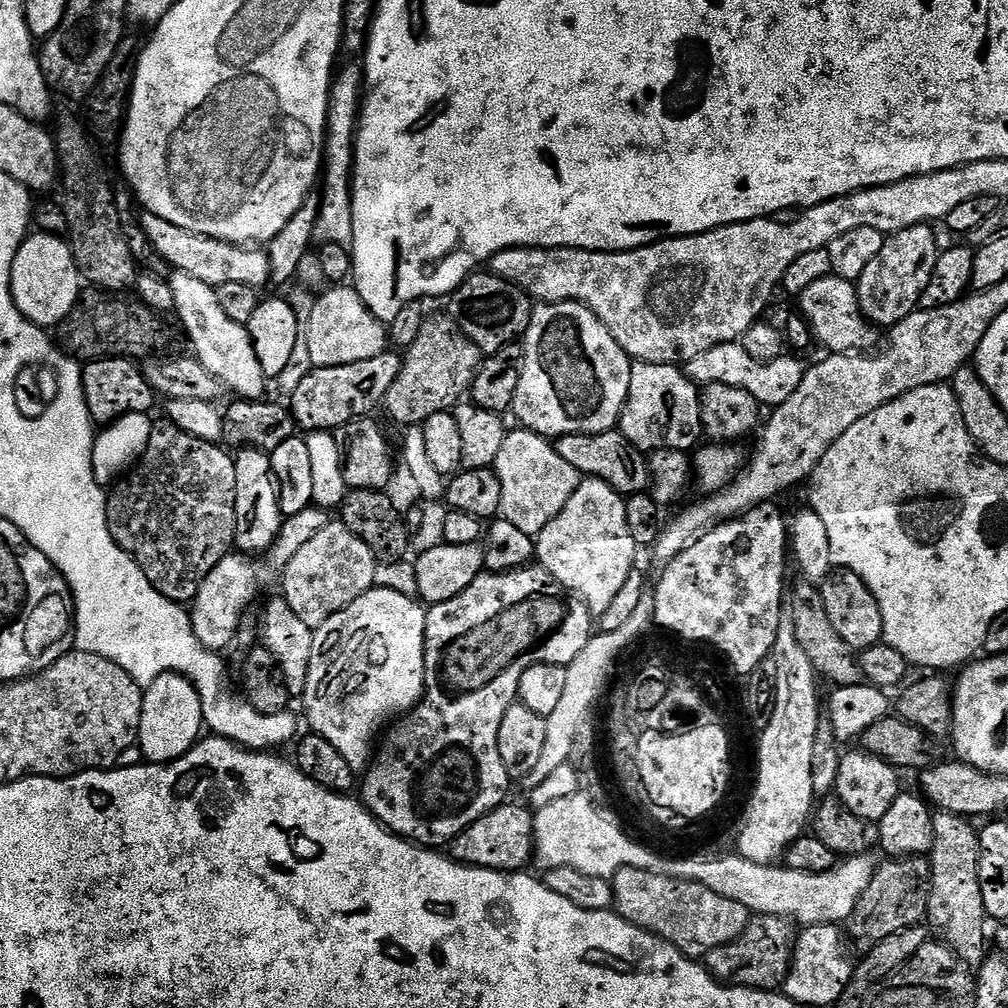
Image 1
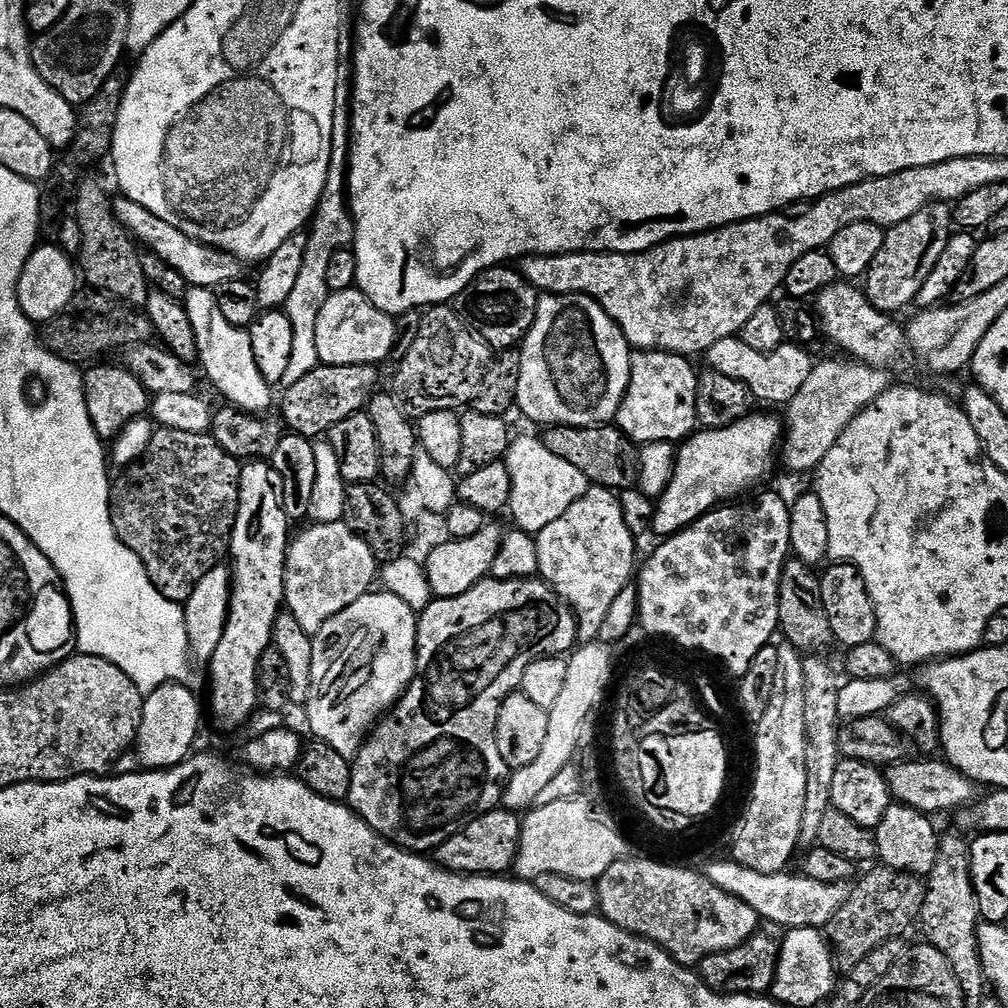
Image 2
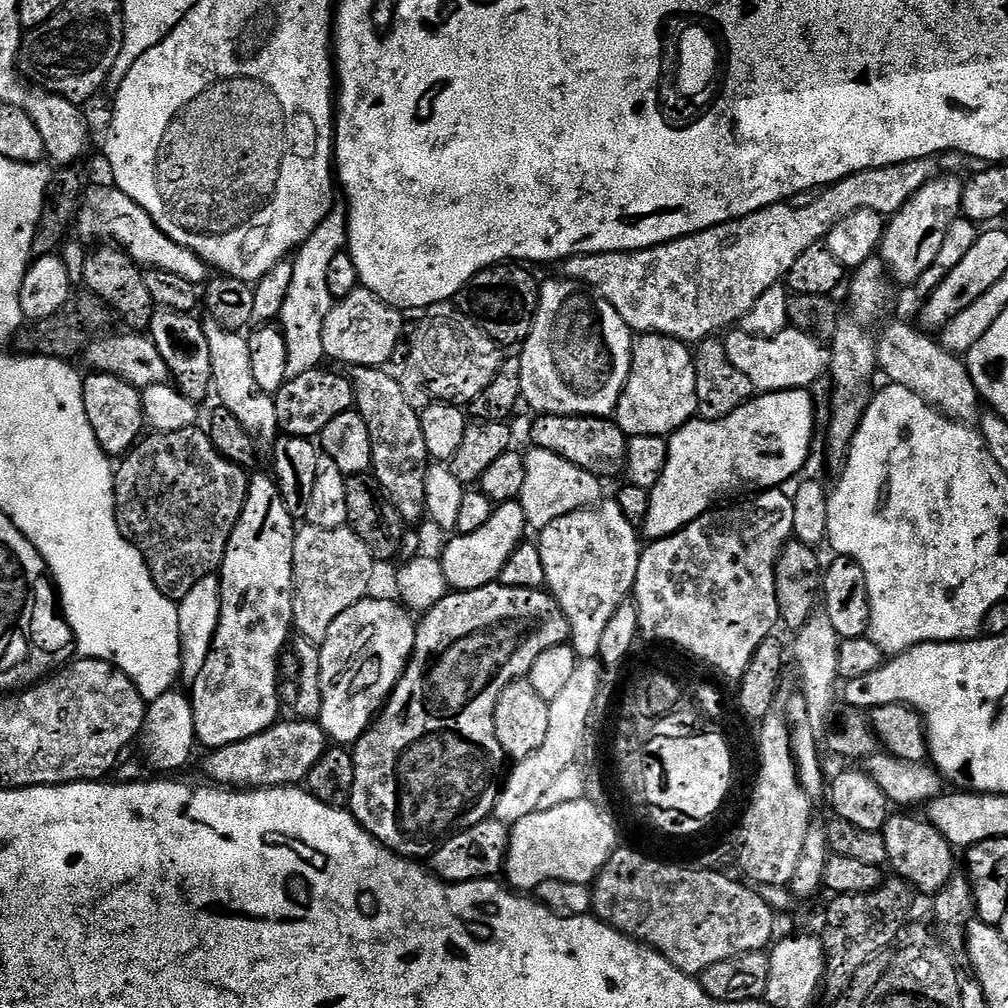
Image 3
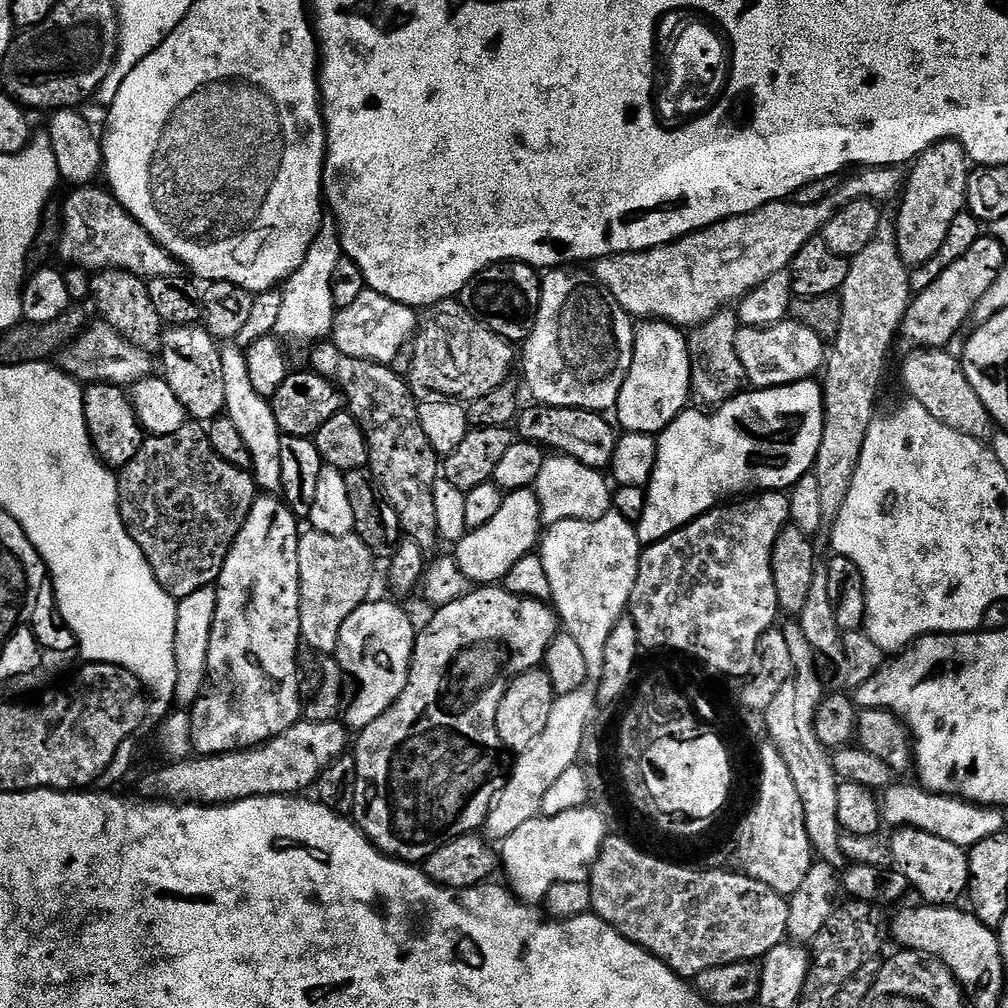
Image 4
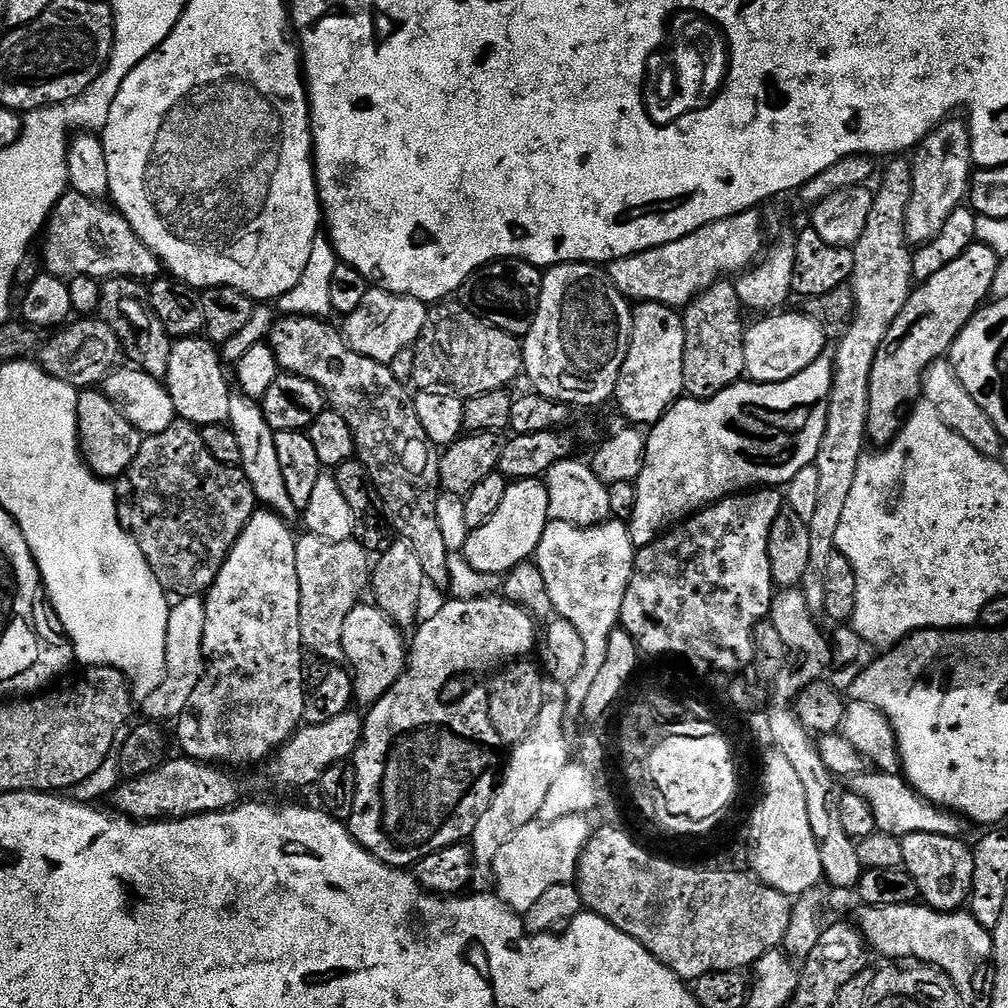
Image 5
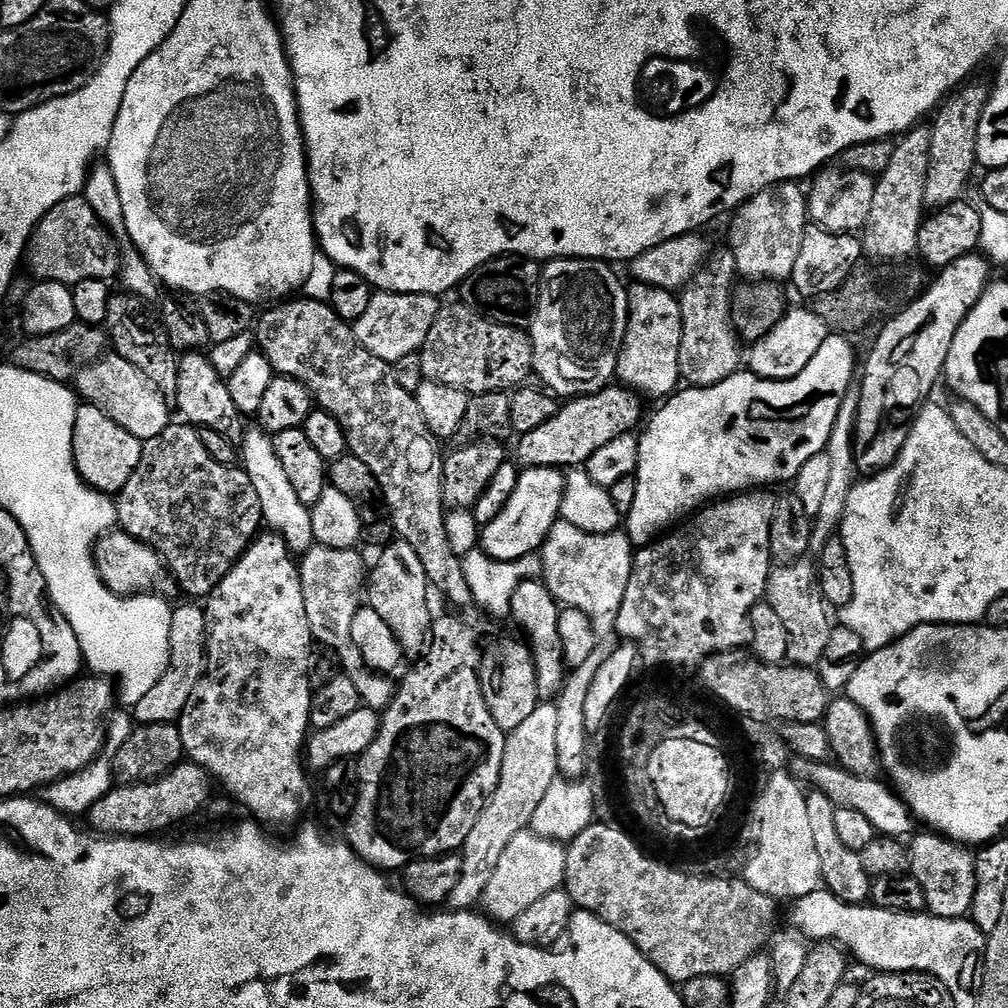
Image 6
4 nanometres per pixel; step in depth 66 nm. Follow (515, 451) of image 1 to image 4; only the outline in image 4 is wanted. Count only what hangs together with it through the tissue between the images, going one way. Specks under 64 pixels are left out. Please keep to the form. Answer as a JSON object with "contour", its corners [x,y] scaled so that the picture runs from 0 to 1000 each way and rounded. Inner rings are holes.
{"contour":[[[559,450],[545,451],[543,455],[541,455],[538,466],[534,470],[530,481],[530,487],[536,499],[537,517],[539,517],[541,521],[547,522],[559,516],[588,516],[589,514],[597,514],[601,509],[608,507],[608,485],[606,483],[603,484],[604,477],[601,475],[601,472],[601,477],[599,477],[599,472],[600,469],[598,467],[581,462],[567,452]]]}

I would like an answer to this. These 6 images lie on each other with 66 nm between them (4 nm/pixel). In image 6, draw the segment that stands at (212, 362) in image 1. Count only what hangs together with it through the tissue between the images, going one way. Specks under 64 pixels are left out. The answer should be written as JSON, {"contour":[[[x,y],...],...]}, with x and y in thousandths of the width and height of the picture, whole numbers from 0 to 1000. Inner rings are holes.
{"contour":[[[257,423],[247,424],[242,430],[240,463],[248,478],[252,478],[252,486],[256,486],[256,498],[260,498],[262,520],[270,523],[267,525],[284,537],[287,548],[301,550],[309,546],[313,540],[310,505],[300,498],[300,494],[296,494],[283,464],[280,463],[280,457],[276,455],[276,446],[272,446],[270,433]]]}

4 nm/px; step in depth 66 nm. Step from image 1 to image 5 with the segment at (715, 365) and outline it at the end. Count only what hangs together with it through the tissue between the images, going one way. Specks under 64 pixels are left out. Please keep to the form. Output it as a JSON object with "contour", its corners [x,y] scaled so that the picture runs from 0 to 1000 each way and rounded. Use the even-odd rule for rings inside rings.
{"contour":[[[774,308],[759,313],[751,321],[743,320],[738,331],[738,350],[741,376],[748,381],[771,381],[796,371],[813,353],[818,352],[822,330],[808,315],[799,313],[797,309]]]}

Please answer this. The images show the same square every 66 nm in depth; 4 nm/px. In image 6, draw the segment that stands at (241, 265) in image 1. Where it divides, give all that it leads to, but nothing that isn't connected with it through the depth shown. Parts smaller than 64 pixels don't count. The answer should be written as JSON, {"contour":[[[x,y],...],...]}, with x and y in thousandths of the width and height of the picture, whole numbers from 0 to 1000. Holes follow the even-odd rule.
{"contour":[[[82,193],[70,194],[58,204],[54,204],[38,220],[38,224],[32,227],[32,235],[28,237],[26,247],[26,266],[37,279],[58,280],[59,282],[73,283],[86,278],[110,279],[119,268],[120,243],[116,235],[112,234],[103,221],[89,208],[89,200],[83,198]]]}

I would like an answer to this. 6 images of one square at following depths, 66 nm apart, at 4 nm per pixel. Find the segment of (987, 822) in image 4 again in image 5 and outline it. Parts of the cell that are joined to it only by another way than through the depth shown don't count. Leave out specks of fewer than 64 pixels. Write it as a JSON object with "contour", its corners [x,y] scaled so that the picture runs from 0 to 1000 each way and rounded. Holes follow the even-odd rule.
{"contour":[[[859,764],[854,770],[846,770],[840,775],[840,785],[855,792],[867,806],[867,815],[871,825],[884,829],[898,830],[903,827],[935,827],[936,829],[955,830],[957,814],[931,799],[917,794],[902,780],[896,769],[888,766],[870,766]]]}

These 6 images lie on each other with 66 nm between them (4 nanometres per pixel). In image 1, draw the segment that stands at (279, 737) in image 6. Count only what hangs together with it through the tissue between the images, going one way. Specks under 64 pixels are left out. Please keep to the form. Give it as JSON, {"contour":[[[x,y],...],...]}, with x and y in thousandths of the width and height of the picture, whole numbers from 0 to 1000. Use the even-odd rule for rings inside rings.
{"contour":[[[240,444],[233,449],[234,473],[234,539],[242,550],[262,550],[278,532],[283,513],[278,509],[278,486],[270,470],[270,454],[254,444]]]}

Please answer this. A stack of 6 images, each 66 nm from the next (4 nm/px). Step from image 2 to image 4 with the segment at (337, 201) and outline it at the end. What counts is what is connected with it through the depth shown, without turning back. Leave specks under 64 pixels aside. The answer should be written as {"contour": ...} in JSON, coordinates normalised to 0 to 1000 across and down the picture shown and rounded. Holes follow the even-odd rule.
{"contour":[[[322,217],[312,240],[304,248],[300,264],[296,264],[296,268],[280,283],[280,308],[276,311],[274,329],[283,338],[295,337],[298,341],[310,343],[328,334],[329,320],[333,317],[335,307],[331,300],[327,276],[331,276],[331,264],[335,264],[338,257],[337,225],[332,217]]]}

